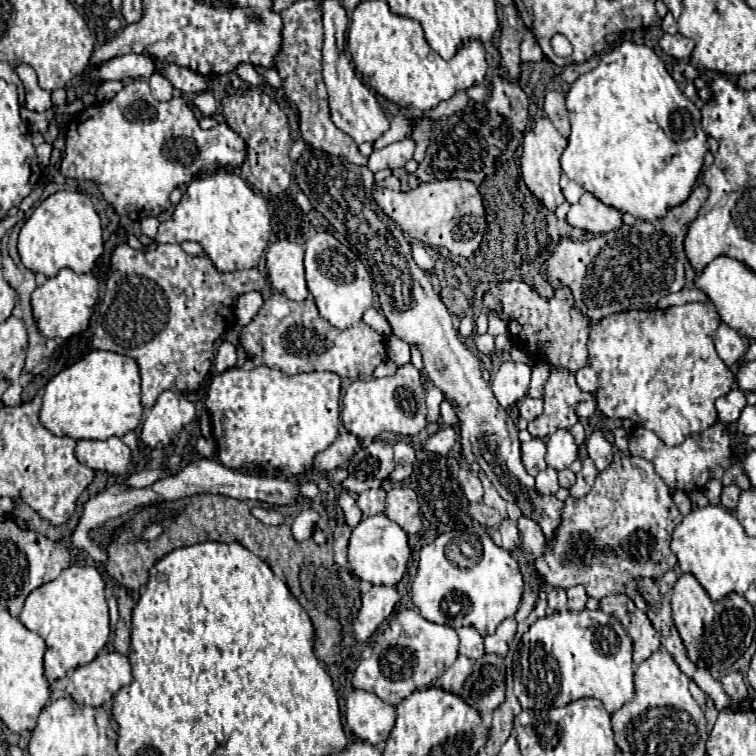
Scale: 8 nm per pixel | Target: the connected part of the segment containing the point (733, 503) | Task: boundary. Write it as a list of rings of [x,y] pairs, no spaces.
[[[731,484],[731,486],[725,486],[723,488],[723,494],[721,494],[721,506],[727,508],[727,510],[735,510],[737,508],[737,502],[739,502],[739,486]]]

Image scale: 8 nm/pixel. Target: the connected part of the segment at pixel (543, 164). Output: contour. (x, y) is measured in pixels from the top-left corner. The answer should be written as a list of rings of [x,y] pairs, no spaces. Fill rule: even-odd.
[[[549,118],[535,120],[533,128],[523,138],[523,156],[521,156],[521,174],[535,198],[539,198],[549,210],[555,210],[559,204],[565,202],[561,188],[559,188],[559,176],[561,176],[561,164],[559,156],[563,154],[567,146],[567,140],[557,132],[557,128],[551,124]]]

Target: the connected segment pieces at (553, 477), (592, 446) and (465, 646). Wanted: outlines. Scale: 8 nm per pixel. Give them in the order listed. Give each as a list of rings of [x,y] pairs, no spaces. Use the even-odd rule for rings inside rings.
[[[545,468],[541,470],[537,476],[535,476],[535,488],[539,494],[555,494],[559,490],[559,484],[557,484],[557,470],[553,468]]]
[[[593,430],[593,434],[585,442],[589,458],[595,462],[597,470],[605,470],[613,460],[613,444],[607,442],[605,434],[601,430]]]
[[[467,626],[467,628],[459,628],[457,634],[459,634],[459,654],[465,654],[467,658],[473,658],[473,660],[477,660],[485,654],[483,638],[479,636],[477,630]]]

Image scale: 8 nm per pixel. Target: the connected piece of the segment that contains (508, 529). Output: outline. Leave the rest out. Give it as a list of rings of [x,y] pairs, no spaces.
[[[511,518],[503,520],[503,524],[501,524],[499,532],[501,532],[501,548],[505,548],[505,550],[513,552],[513,550],[517,550],[517,548],[521,546],[517,524],[515,524]]]

